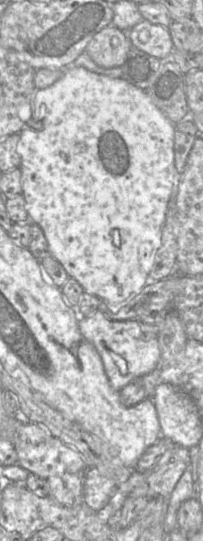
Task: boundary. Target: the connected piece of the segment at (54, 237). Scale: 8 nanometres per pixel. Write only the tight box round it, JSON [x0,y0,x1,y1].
[17,65,177,309]

